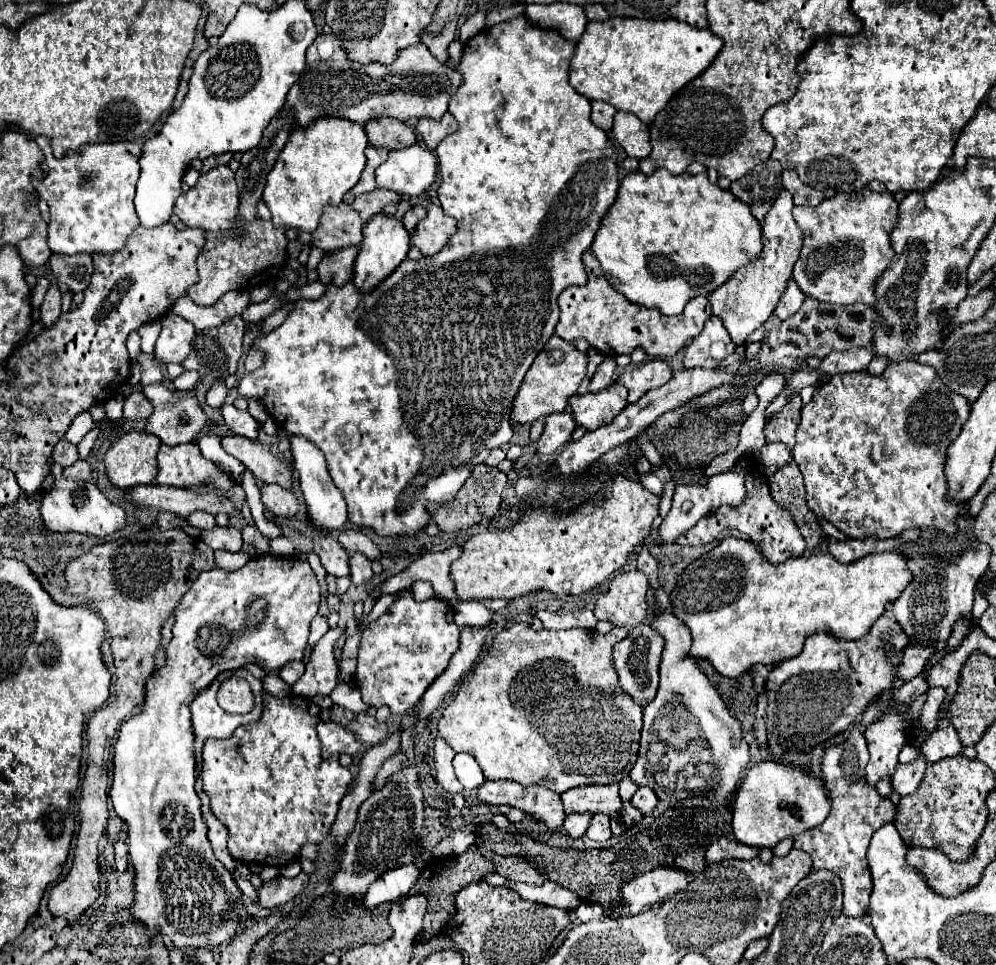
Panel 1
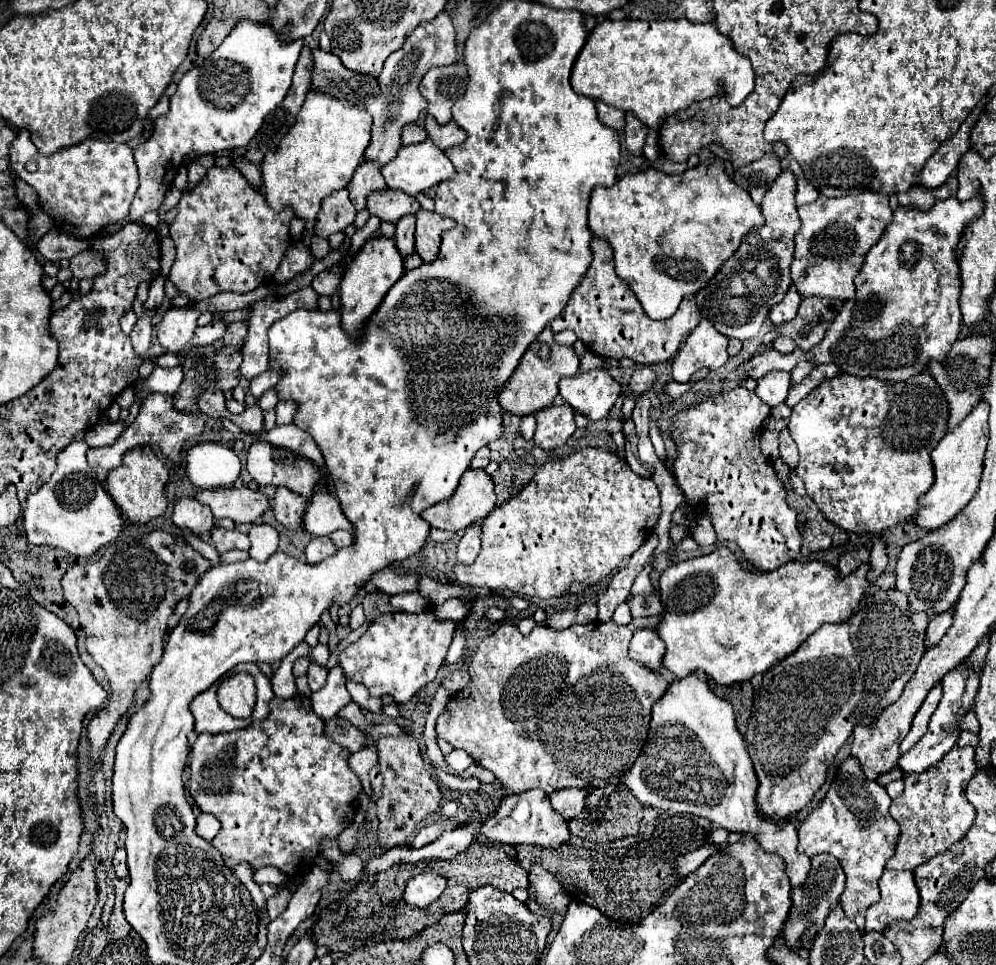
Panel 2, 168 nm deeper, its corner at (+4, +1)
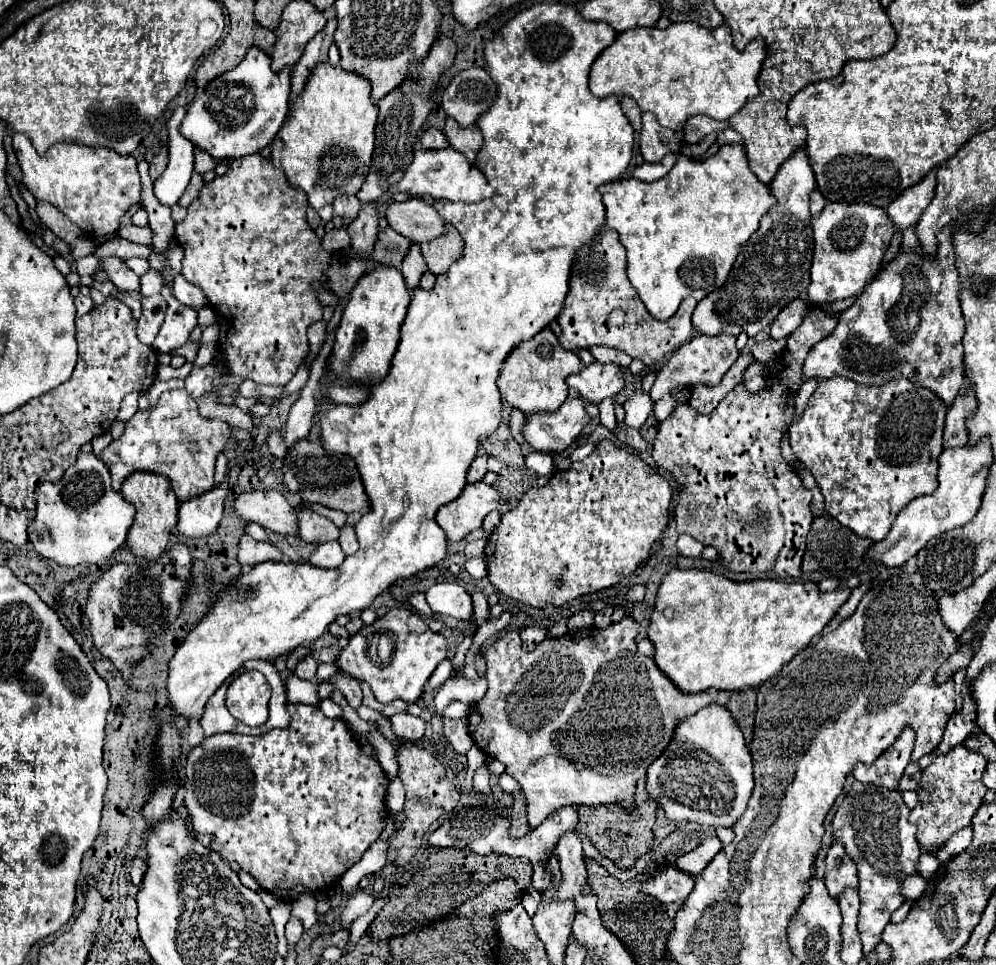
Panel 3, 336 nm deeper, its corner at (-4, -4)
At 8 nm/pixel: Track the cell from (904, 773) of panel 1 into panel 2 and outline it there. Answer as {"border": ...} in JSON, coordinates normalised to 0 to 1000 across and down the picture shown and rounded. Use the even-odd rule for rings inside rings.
{"border":[[[966,687],[962,689],[960,693],[952,695],[946,704],[946,712],[948,712],[948,720],[944,724],[944,731],[942,735],[938,737],[936,745],[934,745],[934,753],[932,753],[932,760],[914,776],[910,778],[904,789],[902,789],[902,795],[906,797],[908,803],[912,801],[926,801],[930,797],[934,797],[938,791],[942,791],[960,770],[962,766],[962,749],[966,745],[966,741],[974,735],[974,731],[978,728],[980,724],[980,718],[982,718],[982,710],[984,710],[984,697],[980,697],[974,687]]]}

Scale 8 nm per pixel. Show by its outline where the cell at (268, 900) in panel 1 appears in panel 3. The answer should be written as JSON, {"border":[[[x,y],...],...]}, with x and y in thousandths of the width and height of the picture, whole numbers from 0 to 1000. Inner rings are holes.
{"border":[[[303,926],[293,935],[293,949],[301,951],[305,962],[311,964],[317,958],[317,928]]]}

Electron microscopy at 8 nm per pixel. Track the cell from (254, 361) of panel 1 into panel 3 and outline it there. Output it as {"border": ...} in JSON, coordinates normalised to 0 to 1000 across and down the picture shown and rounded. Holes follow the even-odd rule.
{"border":[[[253,160],[235,166],[225,182],[217,182],[213,189],[209,189],[203,195],[199,207],[189,213],[187,226],[177,232],[177,249],[185,259],[185,288],[199,296],[217,325],[229,330],[233,336],[233,340],[223,340],[223,346],[229,346],[229,350],[219,352],[219,375],[213,375],[205,381],[195,379],[187,392],[187,406],[195,415],[217,406],[221,417],[231,421],[235,419],[237,406],[245,394],[287,400],[311,365],[307,350],[309,338],[323,332],[323,315],[317,303],[313,303],[311,294],[325,292],[325,301],[337,305],[345,315],[359,288],[371,280],[371,276],[363,269],[349,267],[345,263],[337,263],[335,267],[335,263],[327,261],[323,257],[323,249],[315,242],[307,228],[307,216],[307,201],[301,195],[291,193],[285,176],[277,174],[273,166],[263,164],[261,160]],[[223,377],[227,377],[231,394],[225,394]]]}

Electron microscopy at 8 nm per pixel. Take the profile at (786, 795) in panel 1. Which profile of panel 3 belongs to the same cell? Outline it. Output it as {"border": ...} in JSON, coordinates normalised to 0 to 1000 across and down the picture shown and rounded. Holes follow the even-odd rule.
{"border":[[[711,868],[701,879],[697,879],[695,883],[679,889],[677,897],[681,902],[693,906],[693,908],[701,908],[711,897],[711,893],[723,883],[723,879],[725,879],[725,873],[721,868]]]}

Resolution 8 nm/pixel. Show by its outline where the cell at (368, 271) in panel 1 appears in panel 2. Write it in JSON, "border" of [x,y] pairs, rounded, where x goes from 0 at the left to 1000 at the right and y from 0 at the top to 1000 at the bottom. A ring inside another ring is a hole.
{"border":[[[378,241],[363,254],[363,258],[347,275],[347,281],[341,293],[343,339],[351,347],[357,347],[361,343],[361,339],[365,337],[365,331],[369,331],[369,326],[373,326],[373,322],[382,316],[388,302],[404,287],[404,281],[406,281],[406,268],[404,264],[400,264],[400,256],[396,248]]]}

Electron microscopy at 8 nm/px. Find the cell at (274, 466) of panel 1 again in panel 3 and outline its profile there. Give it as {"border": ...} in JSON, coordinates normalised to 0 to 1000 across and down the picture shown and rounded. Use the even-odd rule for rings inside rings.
{"border":[[[297,458],[295,464],[291,464],[287,477],[283,479],[283,491],[287,506],[301,512],[305,520],[317,520],[327,526],[343,528],[347,533],[367,533],[371,528],[363,495],[353,473],[329,470],[323,458]]]}

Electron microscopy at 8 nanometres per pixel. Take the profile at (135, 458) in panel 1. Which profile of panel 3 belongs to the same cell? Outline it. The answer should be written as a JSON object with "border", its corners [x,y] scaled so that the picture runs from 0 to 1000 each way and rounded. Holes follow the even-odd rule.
{"border":[[[137,489],[135,493],[127,495],[122,502],[122,514],[135,522],[137,526],[137,537],[135,543],[131,545],[127,566],[135,576],[147,578],[147,580],[157,580],[169,566],[169,560],[173,555],[173,549],[179,543],[179,516],[167,497],[167,493],[159,491],[147,491],[147,489]]]}

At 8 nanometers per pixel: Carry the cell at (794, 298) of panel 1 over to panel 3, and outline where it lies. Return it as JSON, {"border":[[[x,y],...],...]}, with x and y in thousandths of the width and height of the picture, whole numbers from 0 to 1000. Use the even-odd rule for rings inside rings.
{"border":[[[805,309],[801,311],[795,311],[777,332],[775,336],[775,350],[777,352],[783,352],[783,350],[789,350],[793,348],[807,332],[807,325],[809,325],[809,313]]]}

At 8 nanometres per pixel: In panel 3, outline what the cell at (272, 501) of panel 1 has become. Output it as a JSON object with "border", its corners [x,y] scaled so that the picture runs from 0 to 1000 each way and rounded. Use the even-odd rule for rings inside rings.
{"border":[[[299,528],[299,545],[301,545],[301,558],[305,562],[315,562],[315,564],[323,564],[323,562],[331,562],[331,560],[339,560],[341,549],[339,545],[335,545],[333,539],[313,531],[313,528]]]}

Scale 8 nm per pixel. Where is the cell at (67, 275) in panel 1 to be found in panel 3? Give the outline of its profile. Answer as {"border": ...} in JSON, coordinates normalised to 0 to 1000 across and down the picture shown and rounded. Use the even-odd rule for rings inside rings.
{"border":[[[104,267],[102,280],[110,286],[110,290],[127,303],[141,303],[141,288],[124,274],[120,267]]]}

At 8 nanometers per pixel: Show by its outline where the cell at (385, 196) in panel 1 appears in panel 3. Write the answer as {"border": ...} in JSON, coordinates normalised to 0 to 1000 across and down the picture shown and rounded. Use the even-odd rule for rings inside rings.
{"border":[[[422,205],[396,209],[388,218],[390,232],[418,253],[436,249],[448,240],[448,230],[440,218]]]}

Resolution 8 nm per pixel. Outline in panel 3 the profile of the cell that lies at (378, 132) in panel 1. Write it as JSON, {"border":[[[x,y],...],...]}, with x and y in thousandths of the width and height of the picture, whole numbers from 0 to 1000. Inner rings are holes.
{"border":[[[440,133],[428,135],[428,137],[424,139],[422,147],[424,147],[424,151],[430,153],[430,155],[442,155],[442,153],[450,153],[450,151],[452,151],[452,147],[448,145],[448,139],[446,139],[444,135],[440,135]]]}

